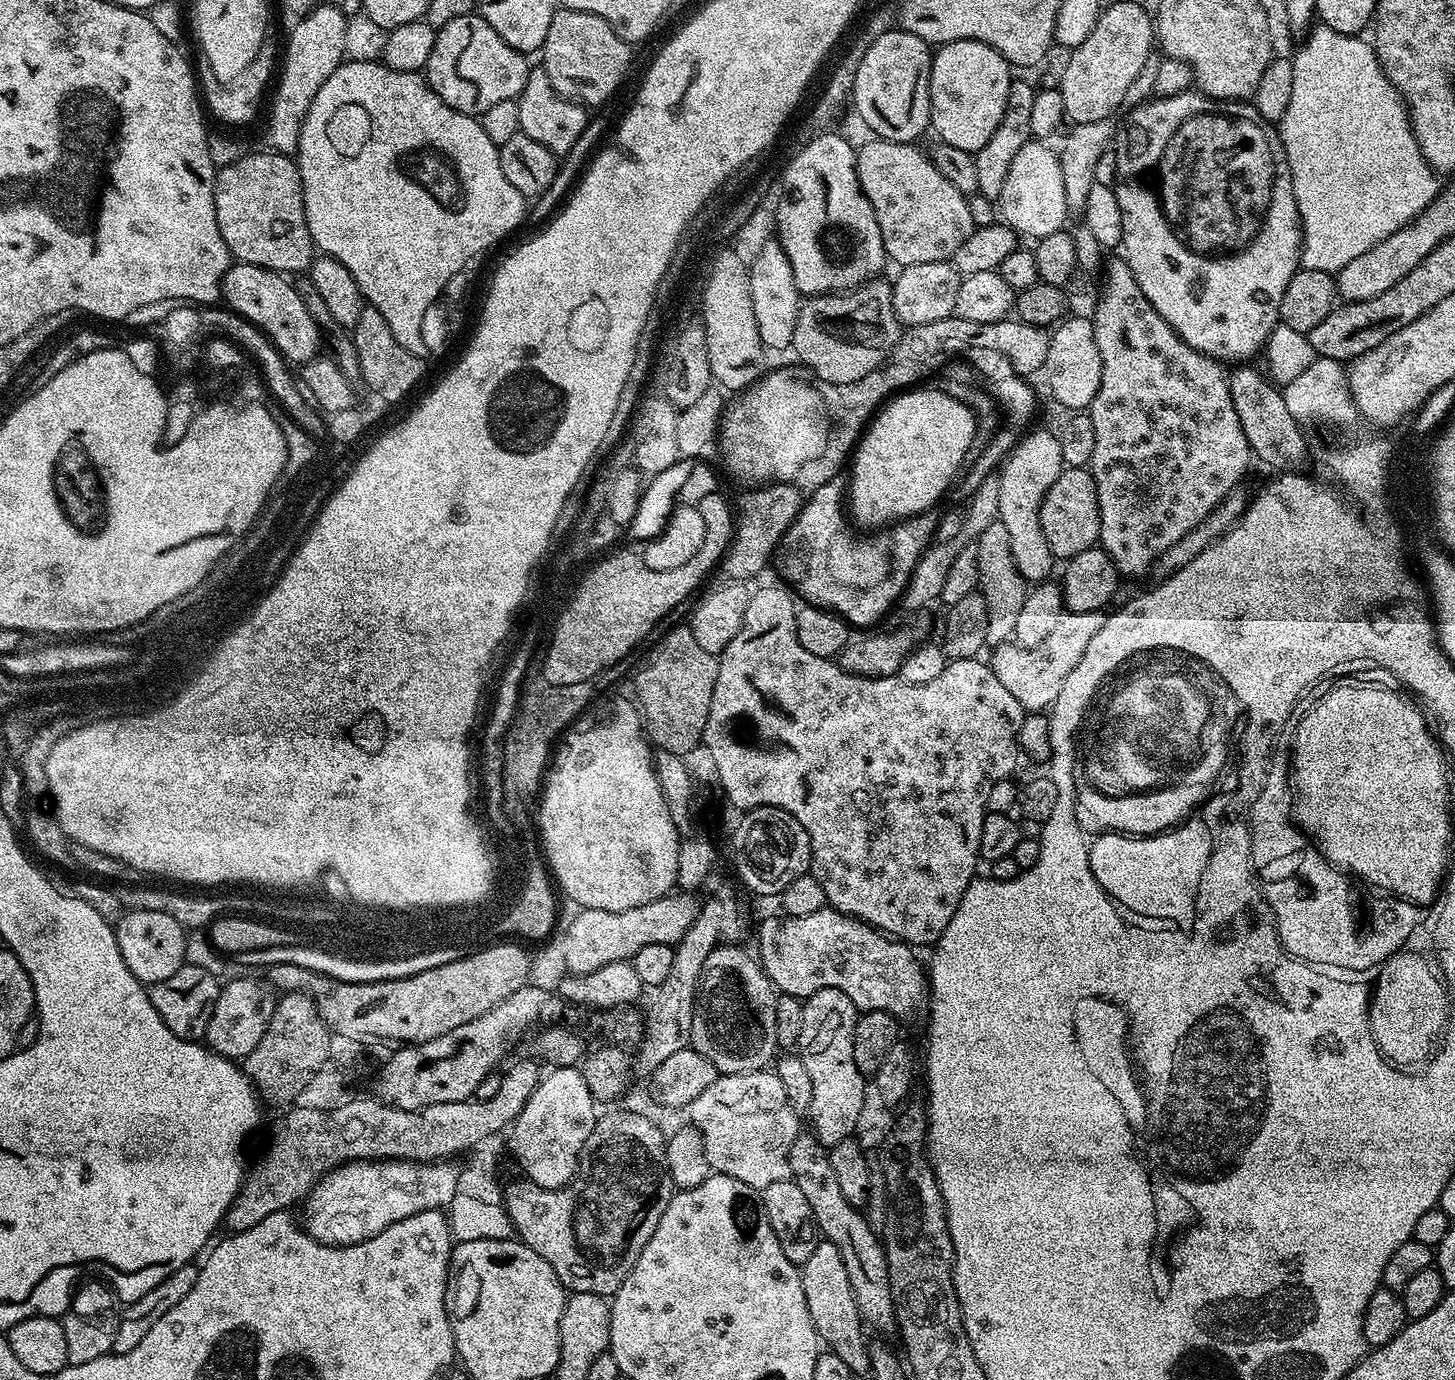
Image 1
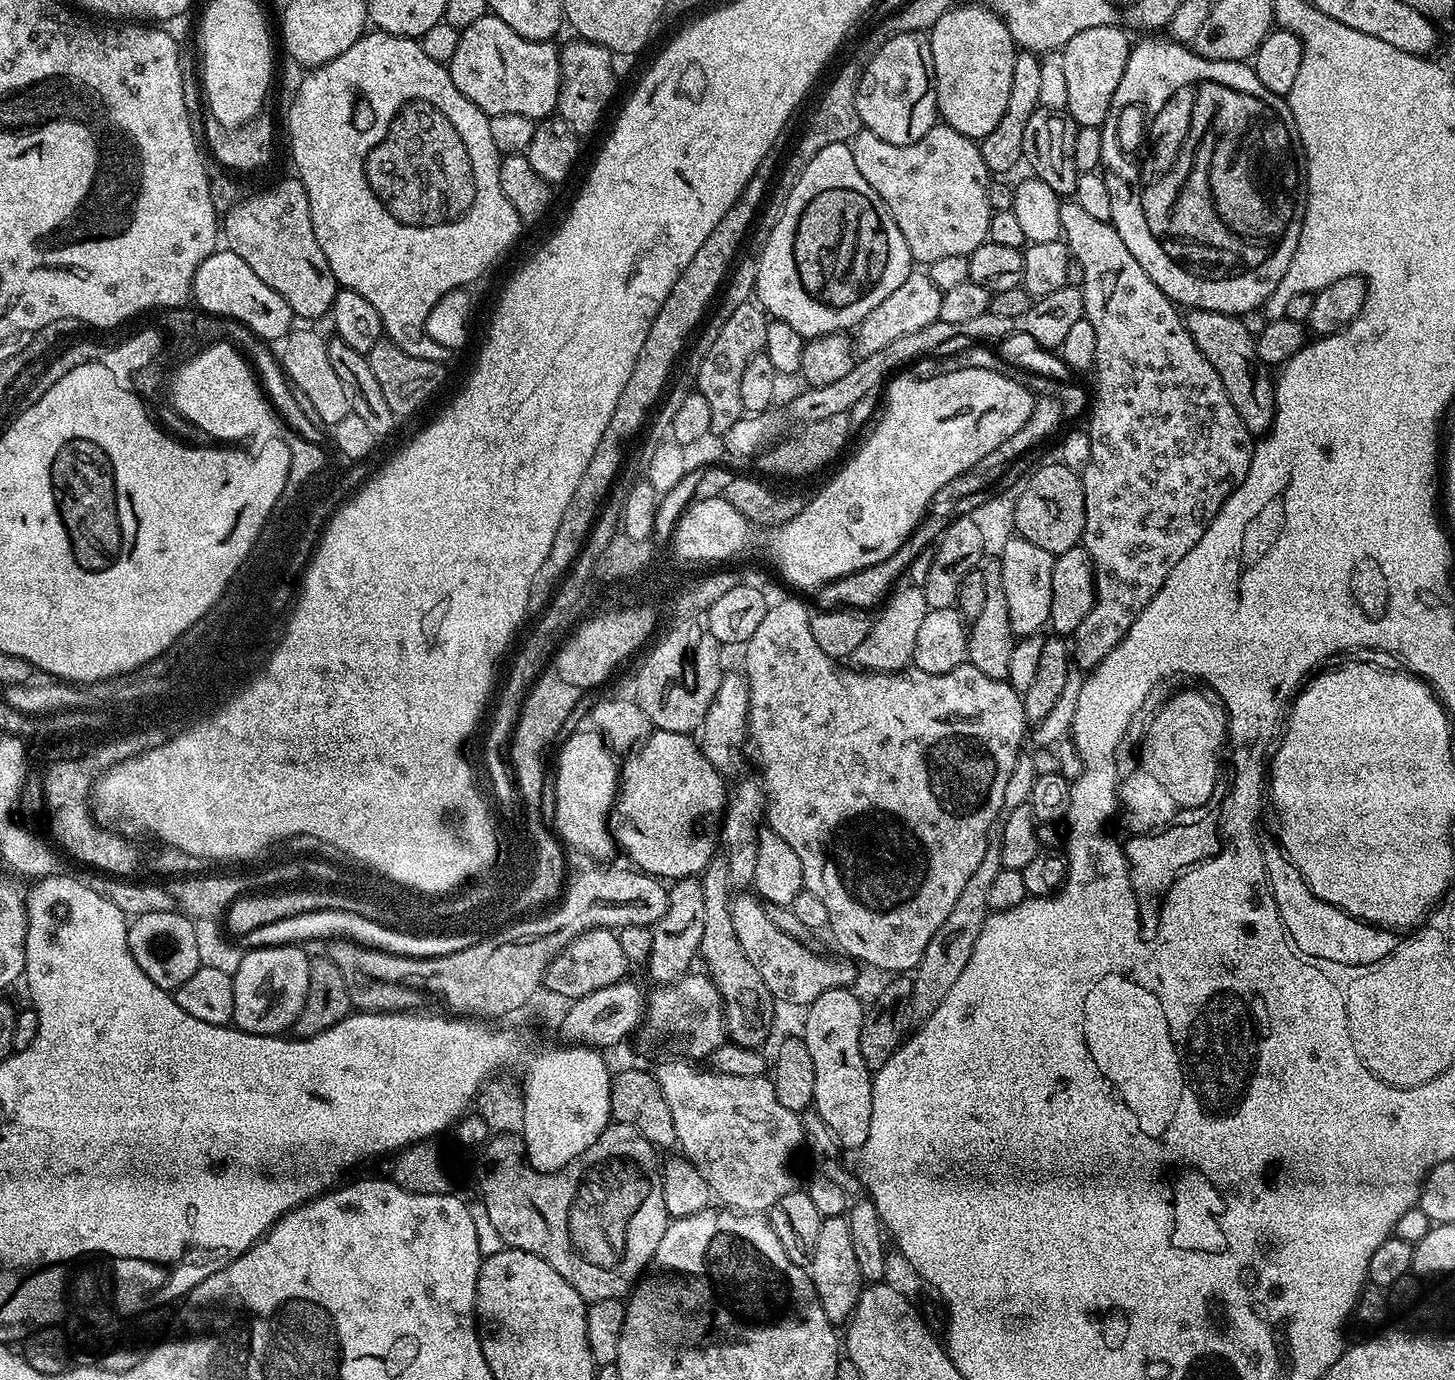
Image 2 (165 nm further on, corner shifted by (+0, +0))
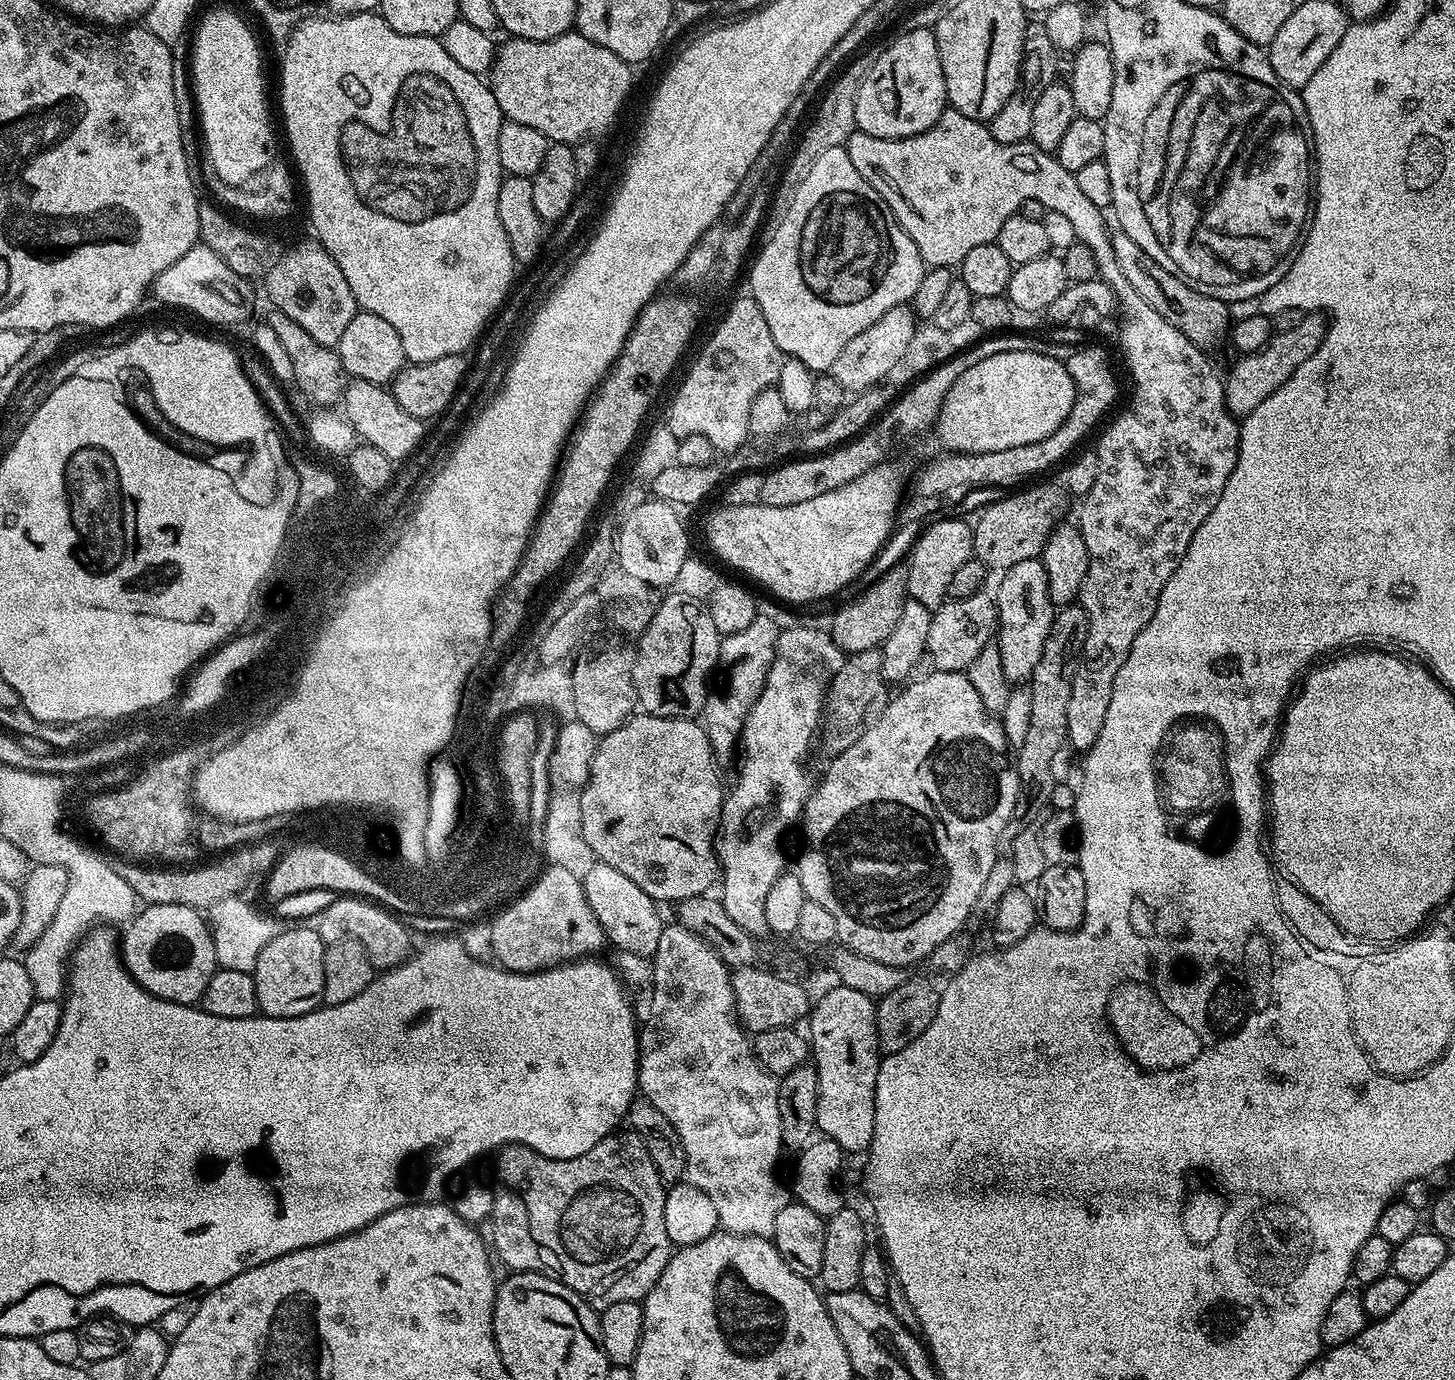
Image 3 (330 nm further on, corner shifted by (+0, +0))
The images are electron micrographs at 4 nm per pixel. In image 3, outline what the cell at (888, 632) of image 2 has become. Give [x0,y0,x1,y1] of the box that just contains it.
[824,649,891,756]

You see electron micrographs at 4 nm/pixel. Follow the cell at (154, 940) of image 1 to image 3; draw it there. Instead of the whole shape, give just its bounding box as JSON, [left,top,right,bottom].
[122,905,218,1005]

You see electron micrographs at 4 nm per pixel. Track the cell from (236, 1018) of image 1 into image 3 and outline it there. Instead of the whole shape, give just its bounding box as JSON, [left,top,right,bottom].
[251,926,324,1018]

